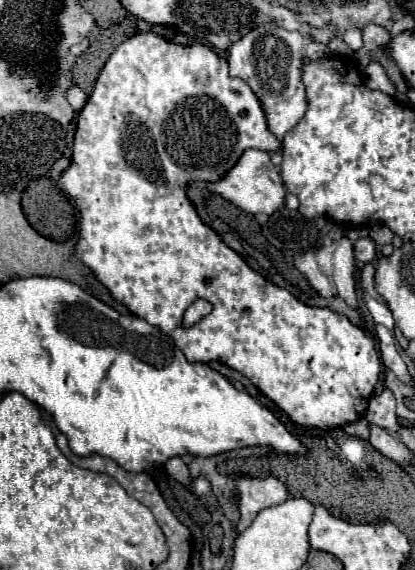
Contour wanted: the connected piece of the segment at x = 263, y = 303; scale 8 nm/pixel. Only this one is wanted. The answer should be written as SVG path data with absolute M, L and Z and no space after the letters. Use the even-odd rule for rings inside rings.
M137 33L129 37L125 43L121 43L115 53L109 57L105 63L95 89L91 97L87 99L83 111L79 113L77 121L77 131L75 131L75 141L73 141L73 159L71 167L63 173L59 179L59 187L77 203L79 215L81 215L81 229L79 229L79 243L77 243L77 257L97 275L97 279L111 291L111 295L123 303L131 313L137 317L145 319L153 327L159 327L161 331L169 333L177 347L183 351L189 363L209 363L209 361L221 361L227 367L243 373L265 397L269 397L297 427L317 427L317 429L329 429L329 427L341 427L353 421L359 421L365 415L367 401L373 395L373 389L379 381L381 373L381 357L377 353L375 341L369 339L357 325L353 325L345 315L335 313L331 309L321 309L321 307L309 307L295 299L289 291L275 287L273 283L265 281L259 273L255 273L231 247L223 243L223 239L207 227L199 215L195 213L195 207L185 199L185 183L189 181L217 181L233 163L239 159L239 155L245 149L263 149L267 153L279 151L281 143L275 139L275 135L267 129L265 115L261 111L261 103L257 103L257 97L249 89L249 85L241 79L231 79L227 73L227 61L205 45L175 45L165 41L163 37L155 33ZM195 299L205 299L213 305L213 311L203 317L199 323L193 327L185 329L181 327L181 317L185 309L195 301Z

